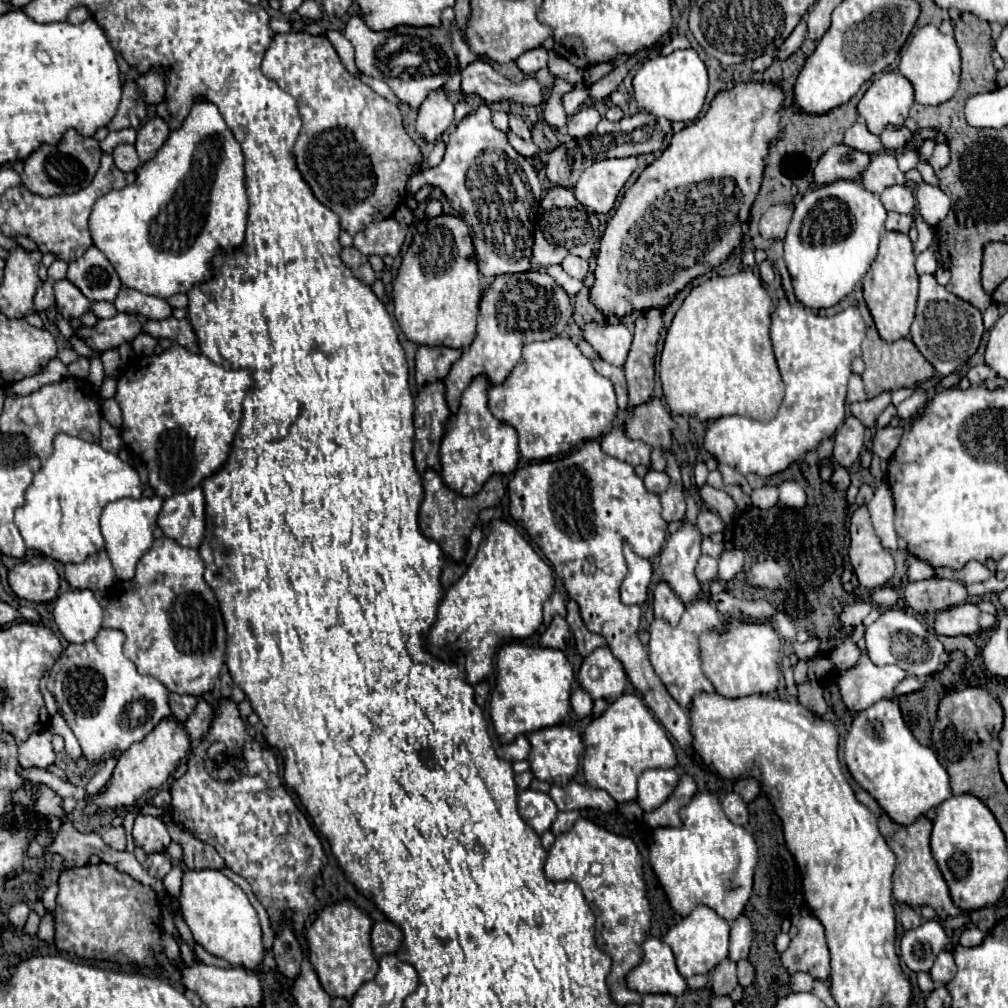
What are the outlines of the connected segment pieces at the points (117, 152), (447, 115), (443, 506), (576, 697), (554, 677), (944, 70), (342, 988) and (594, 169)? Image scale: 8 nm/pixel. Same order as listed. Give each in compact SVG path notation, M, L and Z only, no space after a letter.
M120 144L120 146L116 146L114 152L112 152L112 156L114 156L114 164L120 170L124 170L124 172L134 172L140 166L136 148L132 144Z
M436 90L436 94L418 108L416 130L424 136L424 140L434 142L448 130L450 124L454 124L454 105L444 90Z
M426 470L424 476L424 502L420 506L420 514L418 514L418 522L420 522L420 532L428 538L440 544L442 552L452 560L452 562L460 562L468 550L468 538L470 538L470 530L478 520L480 510L484 508L494 508L500 504L500 500L504 498L504 484L500 476L492 476L488 478L488 482L484 484L484 488L472 496L472 498L464 498L452 490L448 490L442 482L442 478L434 472L434 470Z
M578 688L572 694L572 710L574 710L574 714L576 714L578 720L590 716L590 712L592 712L592 698L590 698L590 694L586 690Z
M518 642L504 644L496 656L496 688L490 698L490 718L502 744L520 734L560 724L570 710L570 692L574 670L560 650L530 648Z
M932 24L918 28L918 32L900 52L900 74L912 82L918 104L936 106L950 100L956 94L960 82L960 50L954 42L954 36L942 34Z
M346 900L326 906L308 928L306 942L308 942L310 964L316 970L322 988L332 998L340 996L350 1000L364 982L376 976L378 962L372 952L370 930L372 930L372 920L352 902Z
M614 158L598 160L582 172L574 186L576 200L598 214L610 212L618 192L636 170L636 158Z

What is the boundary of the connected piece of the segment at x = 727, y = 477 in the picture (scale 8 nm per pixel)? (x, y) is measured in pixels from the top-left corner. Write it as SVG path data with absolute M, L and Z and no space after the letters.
M720 464L718 470L720 470L722 478L724 478L724 484L744 484L744 476L738 470L734 470L734 468L726 466L726 464Z

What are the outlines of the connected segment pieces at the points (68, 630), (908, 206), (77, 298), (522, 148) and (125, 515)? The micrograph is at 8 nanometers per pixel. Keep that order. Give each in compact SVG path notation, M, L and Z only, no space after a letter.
M68 590L54 604L54 622L68 642L84 644L102 628L102 608L92 590Z
M890 186L888 190L882 192L880 200L882 200L882 204L888 212L912 214L914 208L916 208L914 192L908 186Z
M58 280L54 282L54 296L56 296L56 308L66 316L66 318L80 318L84 312L92 308L92 302L72 286L68 280Z
M508 134L508 140L510 140L510 144L522 154L522 156L534 156L534 154L538 154L538 146L534 144L534 142L524 142L522 138L518 138L516 134Z
M152 496L152 498L120 498L116 502L110 502L100 518L100 528L102 528L102 536L106 540L106 552L112 560L112 566L116 570L116 578L118 580L128 580L134 578L136 574L136 564L140 560L140 556L152 546L154 542L154 528L156 528L156 516L162 508L164 498L160 496Z

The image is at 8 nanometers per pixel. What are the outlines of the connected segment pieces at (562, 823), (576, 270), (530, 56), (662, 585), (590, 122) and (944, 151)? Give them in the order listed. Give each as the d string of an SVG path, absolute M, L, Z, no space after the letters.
M570 810L570 812L558 812L554 824L552 824L552 832L558 836L562 834L564 830L570 830L572 824L580 818L580 812L578 810Z
M568 254L562 260L562 268L566 274L570 274L572 278L578 278L578 280L582 280L588 274L588 262L580 256L574 256L574 254Z
M534 48L524 52L518 60L516 60L518 68L524 72L524 76L536 74L540 68L546 68L546 50L544 48Z
M658 582L652 590L654 596L654 616L664 618L672 626L676 626L684 612L684 602L676 596L676 592L668 586L668 582Z
M582 106L570 120L568 120L568 134L572 138L586 138L588 134L592 134L592 130L596 130L598 122L600 122L600 114L596 108L590 106Z
M946 142L936 144L936 148L934 148L932 156L930 156L932 168L934 168L934 170L940 170L940 168L944 168L948 162L950 162L950 146L948 146Z

